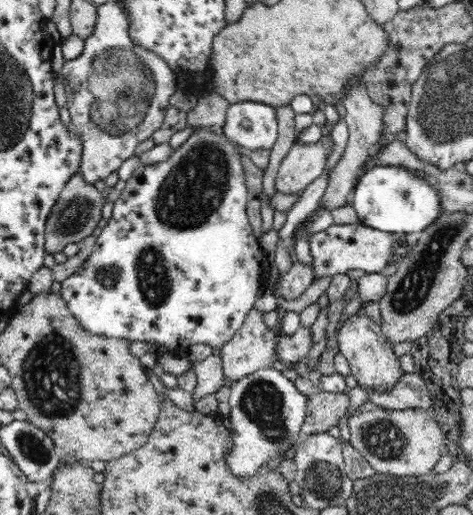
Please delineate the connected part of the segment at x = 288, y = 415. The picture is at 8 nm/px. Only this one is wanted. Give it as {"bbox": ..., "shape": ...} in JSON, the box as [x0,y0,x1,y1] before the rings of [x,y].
{"bbox":[226,370,308,476],"shape":[[[258,370],[240,382],[230,386],[230,440],[232,450],[226,456],[226,464],[234,476],[258,474],[260,466],[266,462],[280,470],[280,462],[288,460],[286,450],[298,442],[302,442],[302,426],[308,414],[308,398],[304,398],[282,372]]]}

